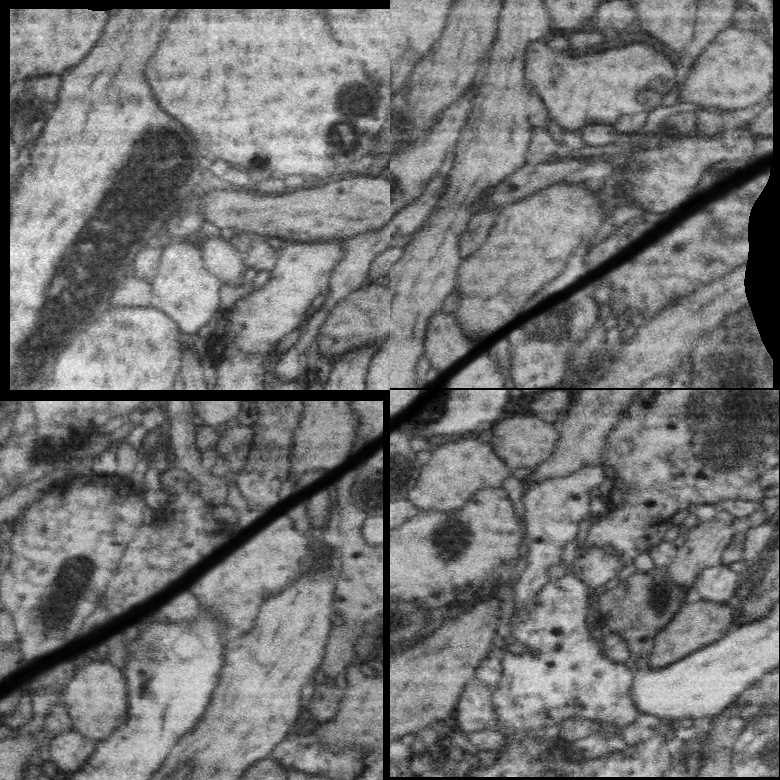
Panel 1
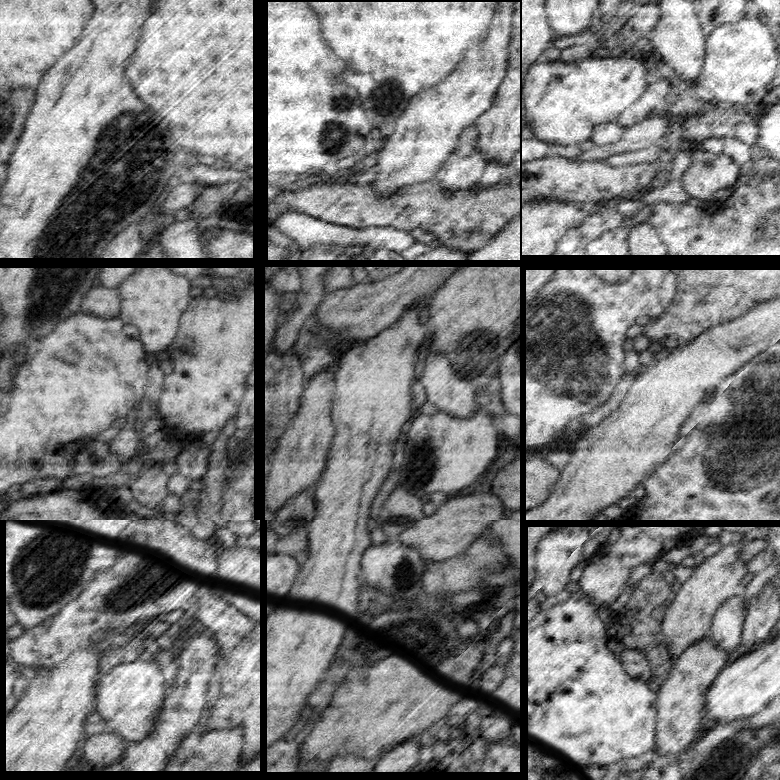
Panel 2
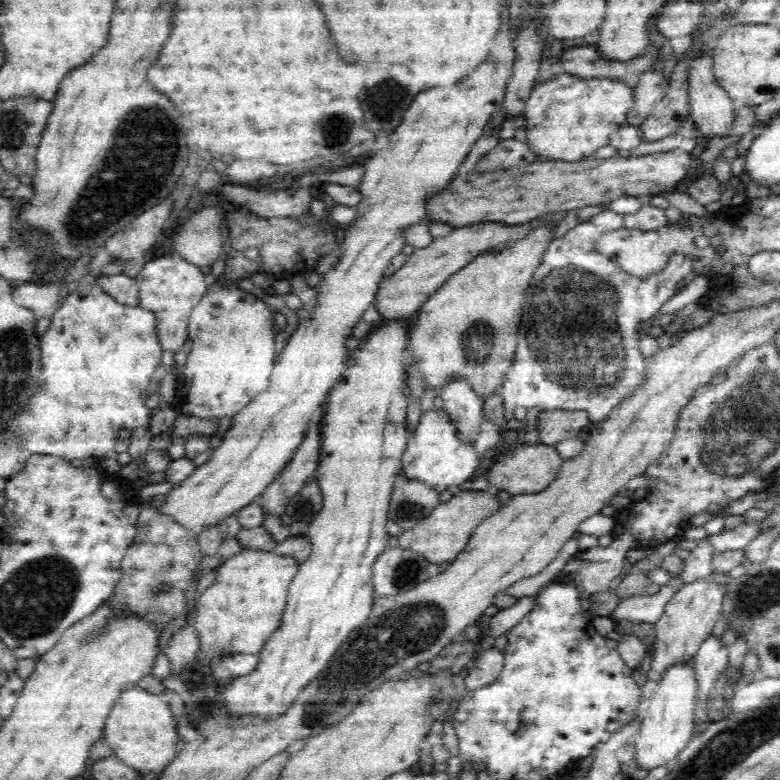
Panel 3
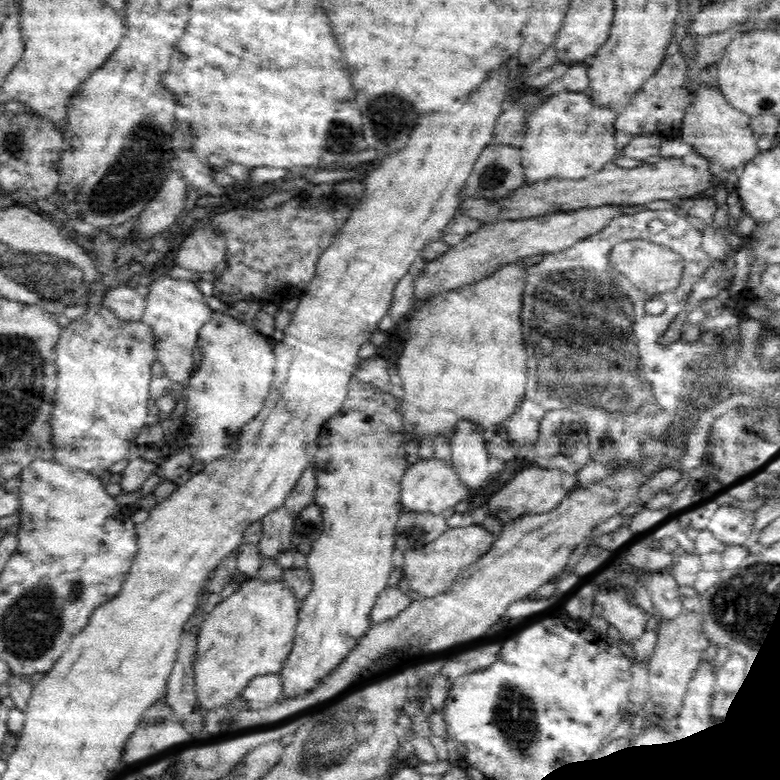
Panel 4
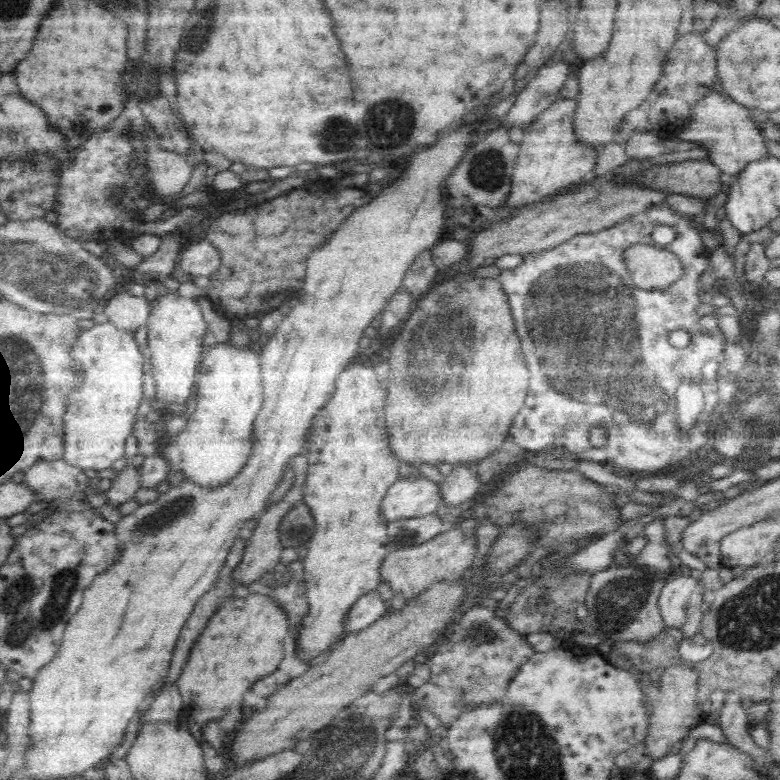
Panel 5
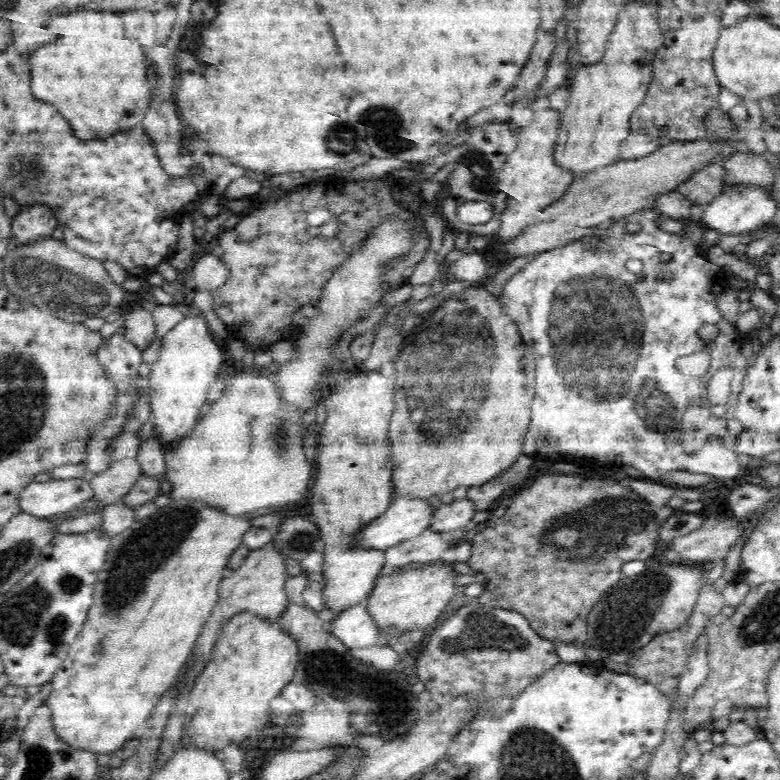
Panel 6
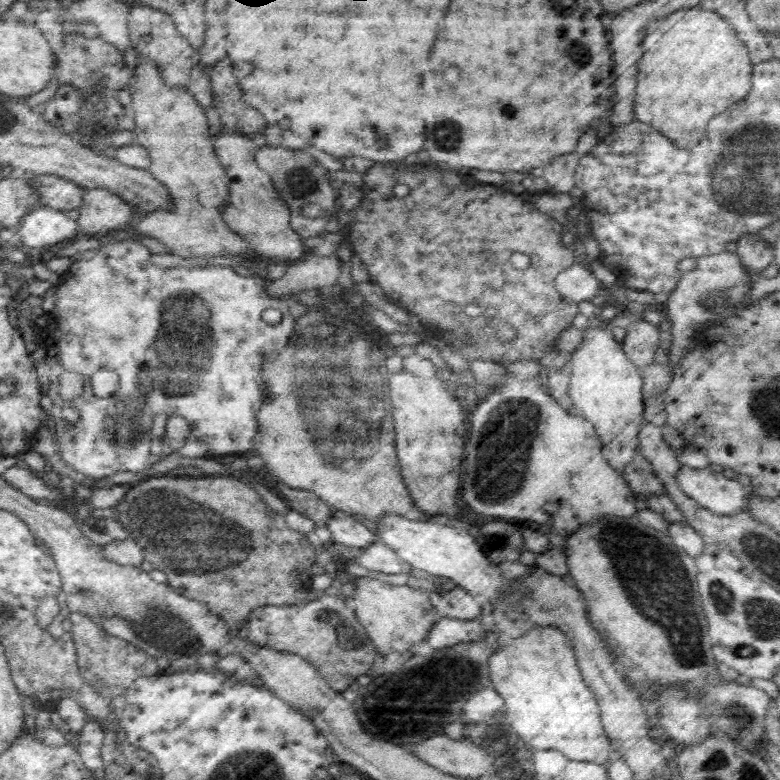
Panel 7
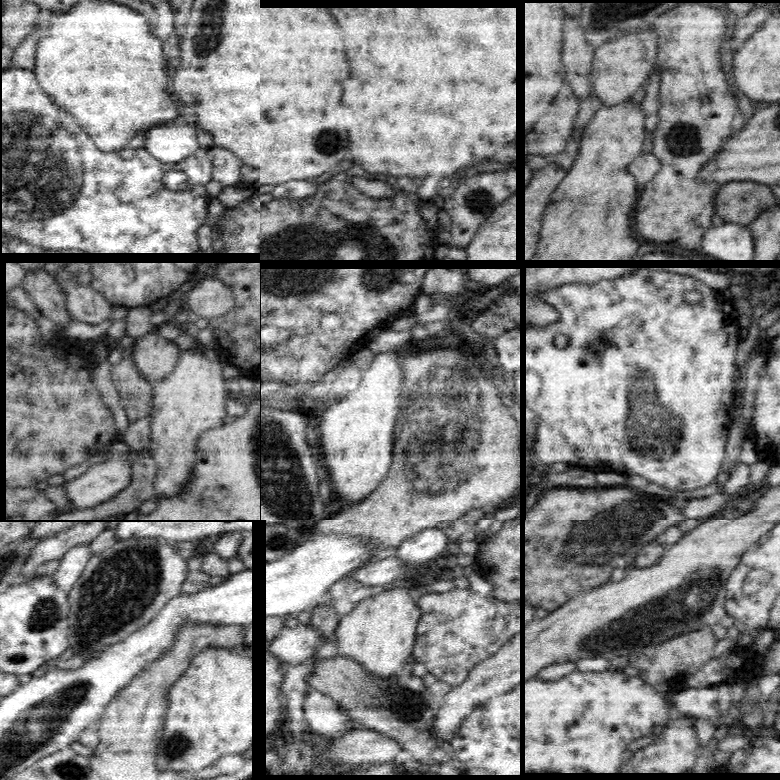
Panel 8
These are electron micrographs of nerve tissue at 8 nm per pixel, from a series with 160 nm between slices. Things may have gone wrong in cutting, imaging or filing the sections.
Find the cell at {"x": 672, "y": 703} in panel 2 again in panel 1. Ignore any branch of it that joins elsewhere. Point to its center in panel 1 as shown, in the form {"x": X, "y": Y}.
{"x": 700, "y": 623}

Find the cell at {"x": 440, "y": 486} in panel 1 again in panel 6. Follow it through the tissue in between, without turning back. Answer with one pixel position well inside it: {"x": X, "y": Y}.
{"x": 411, "y": 602}

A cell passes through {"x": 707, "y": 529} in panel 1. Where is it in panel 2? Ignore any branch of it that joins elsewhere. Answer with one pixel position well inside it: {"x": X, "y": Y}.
{"x": 715, "y": 581}

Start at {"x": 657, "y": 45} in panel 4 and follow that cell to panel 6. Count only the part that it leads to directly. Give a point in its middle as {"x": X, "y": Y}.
{"x": 602, "y": 97}

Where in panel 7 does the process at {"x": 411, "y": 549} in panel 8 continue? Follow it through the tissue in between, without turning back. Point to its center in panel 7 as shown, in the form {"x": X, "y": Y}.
{"x": 349, "y": 532}

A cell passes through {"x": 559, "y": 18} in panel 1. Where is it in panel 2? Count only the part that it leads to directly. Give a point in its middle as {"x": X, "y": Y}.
{"x": 571, "y": 2}

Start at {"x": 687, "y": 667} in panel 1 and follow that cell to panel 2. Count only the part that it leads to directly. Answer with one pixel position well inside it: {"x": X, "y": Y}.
{"x": 744, "y": 689}

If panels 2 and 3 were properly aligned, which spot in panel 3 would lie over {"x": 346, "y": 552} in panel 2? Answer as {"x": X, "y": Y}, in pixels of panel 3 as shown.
{"x": 355, "y": 536}

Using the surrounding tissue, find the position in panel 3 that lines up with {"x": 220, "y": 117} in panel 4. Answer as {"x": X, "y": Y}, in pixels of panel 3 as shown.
{"x": 219, "y": 115}

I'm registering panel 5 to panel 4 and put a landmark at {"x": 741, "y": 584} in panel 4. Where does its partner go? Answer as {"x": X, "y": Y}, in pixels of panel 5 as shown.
{"x": 745, "y": 592}

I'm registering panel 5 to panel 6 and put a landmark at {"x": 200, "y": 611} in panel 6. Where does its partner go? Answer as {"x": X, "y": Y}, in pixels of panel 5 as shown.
{"x": 192, "y": 608}

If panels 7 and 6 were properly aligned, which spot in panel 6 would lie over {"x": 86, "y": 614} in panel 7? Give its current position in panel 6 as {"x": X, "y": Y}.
{"x": 701, "y": 617}

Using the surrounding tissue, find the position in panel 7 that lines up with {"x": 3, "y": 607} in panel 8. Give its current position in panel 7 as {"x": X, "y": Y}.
{"x": 768, "y": 606}

